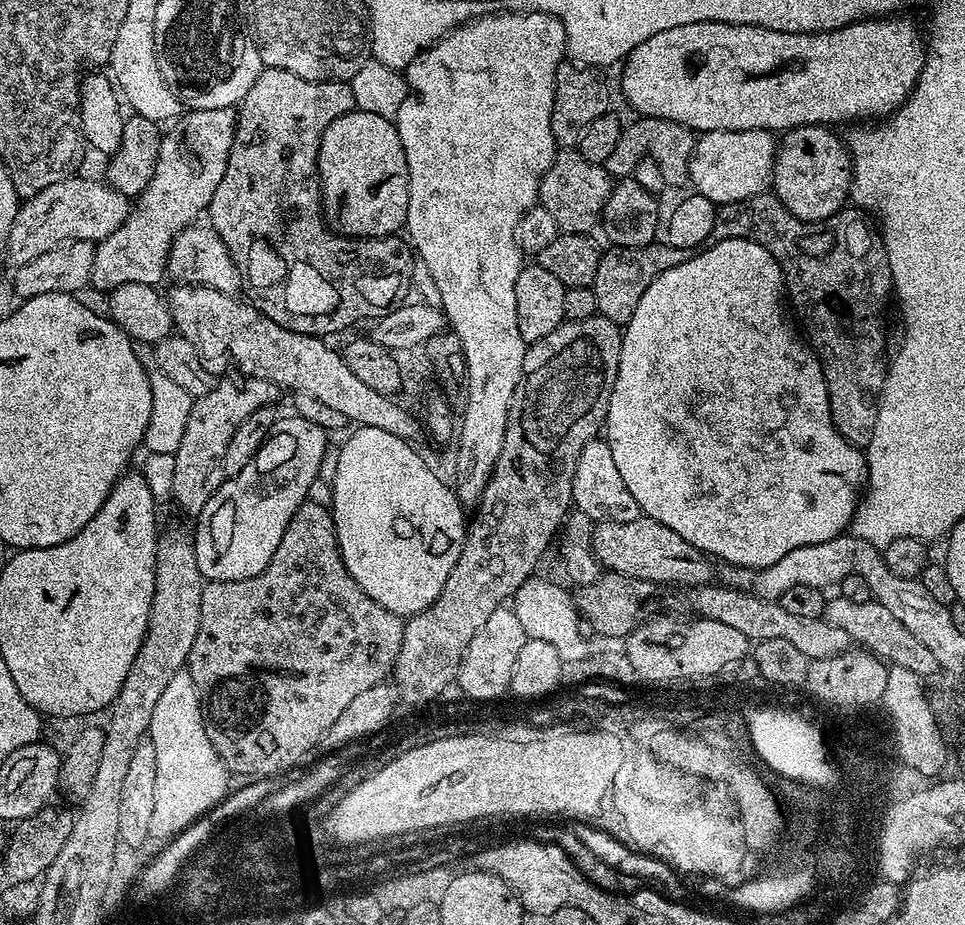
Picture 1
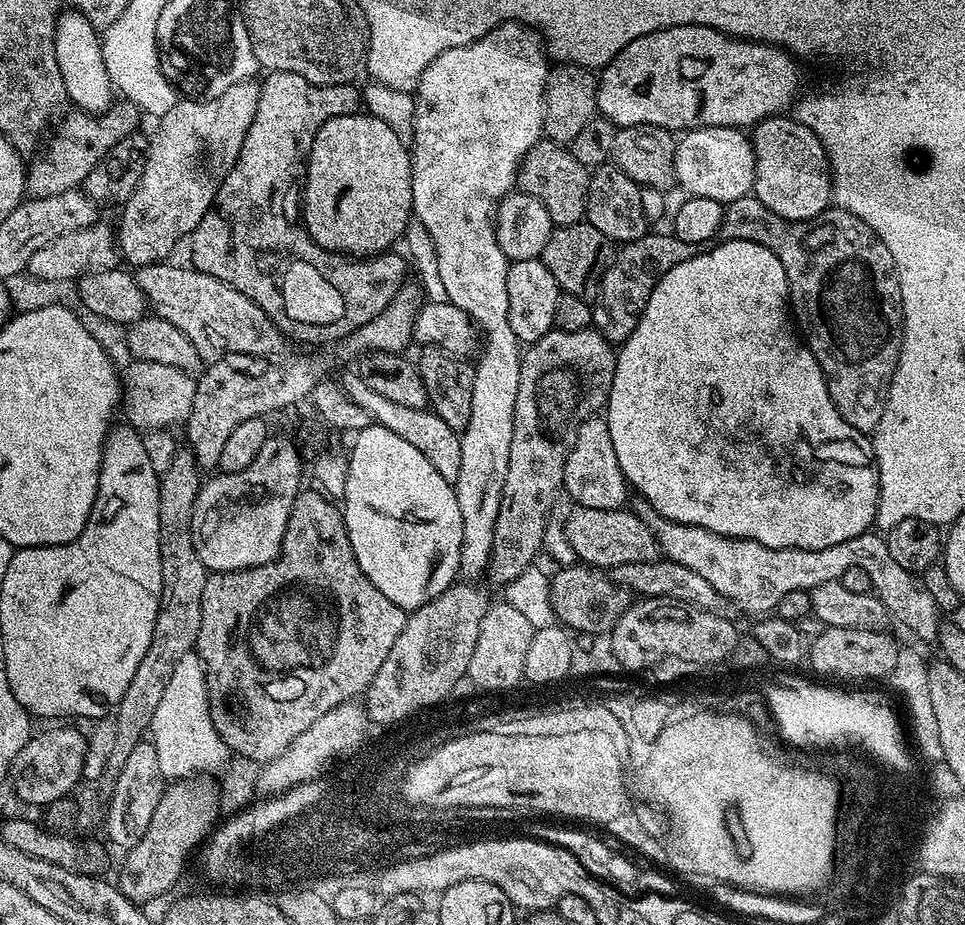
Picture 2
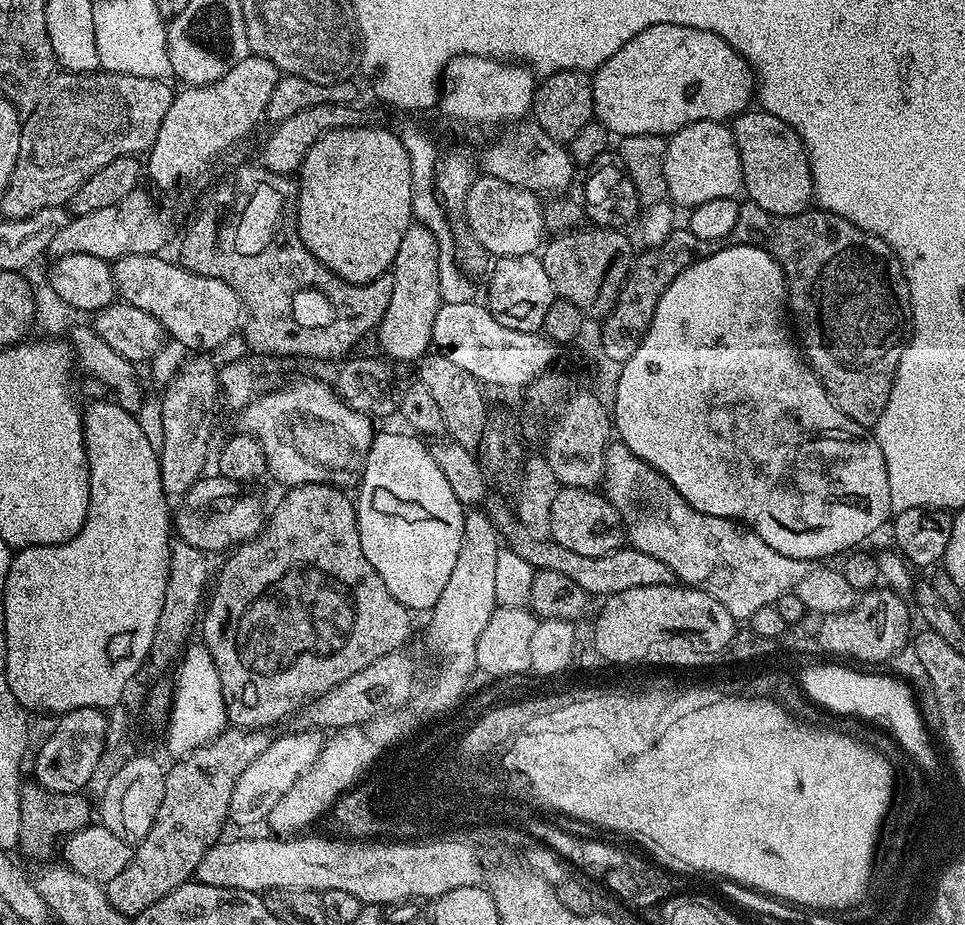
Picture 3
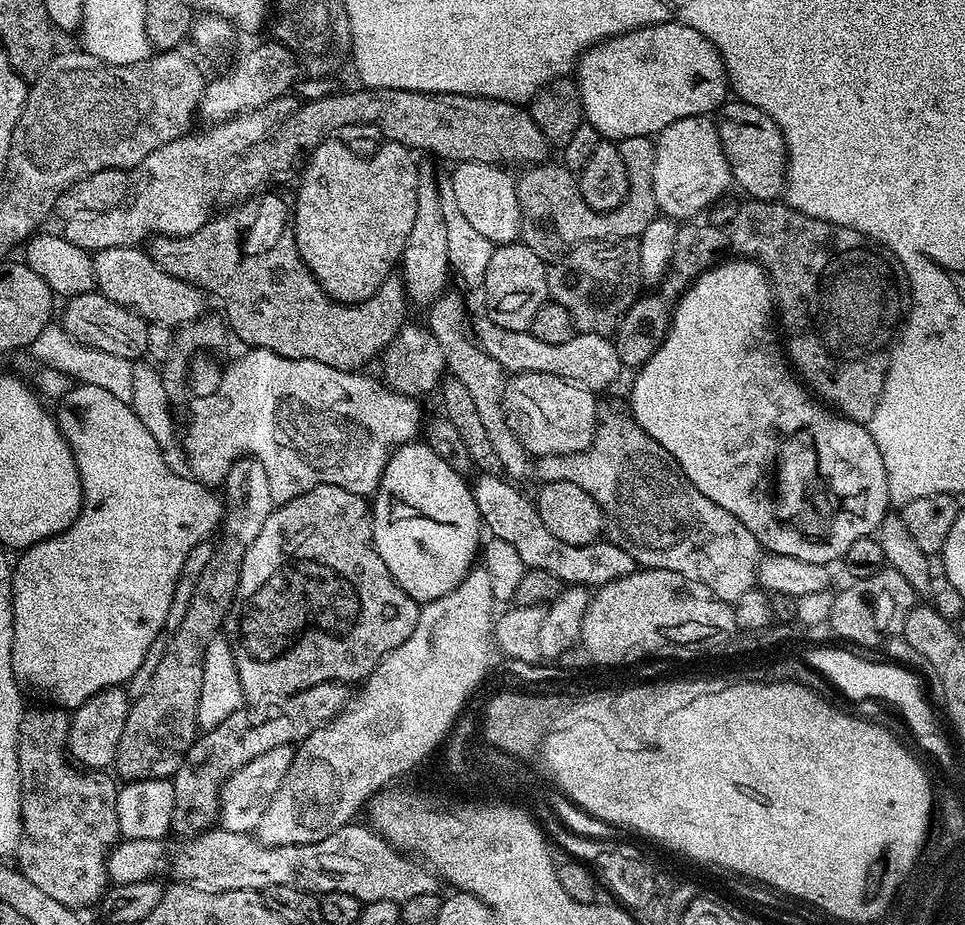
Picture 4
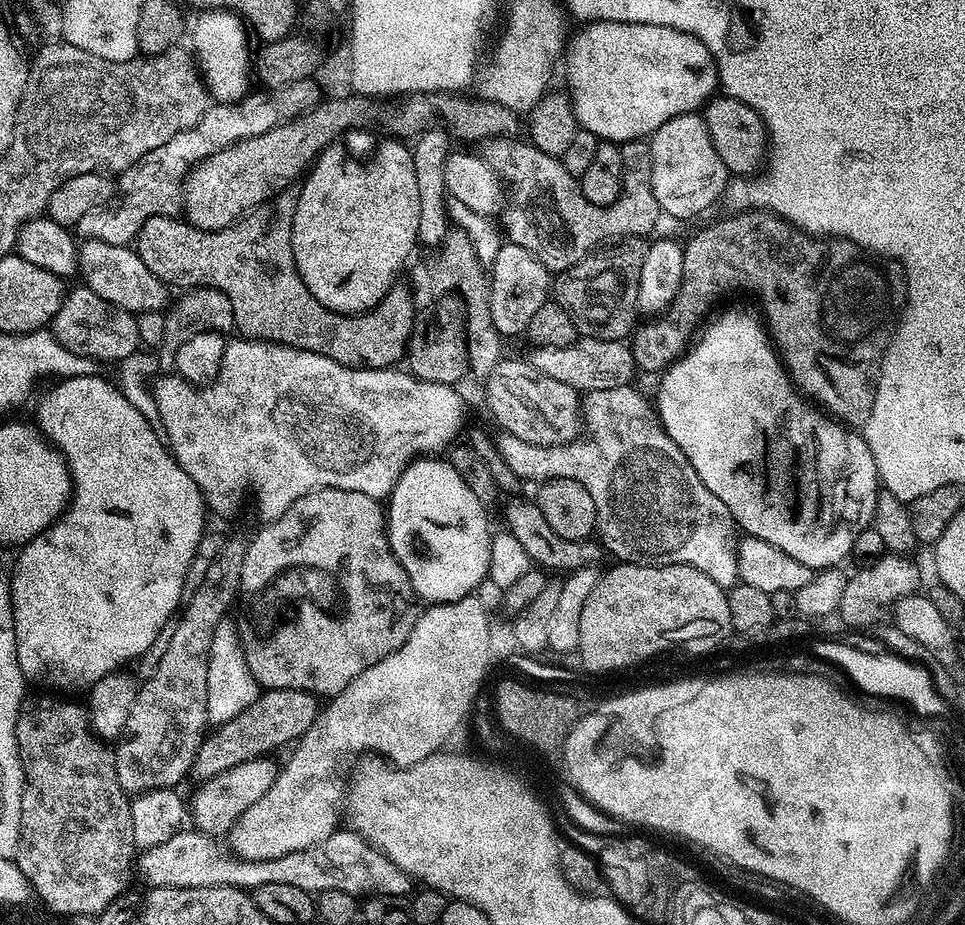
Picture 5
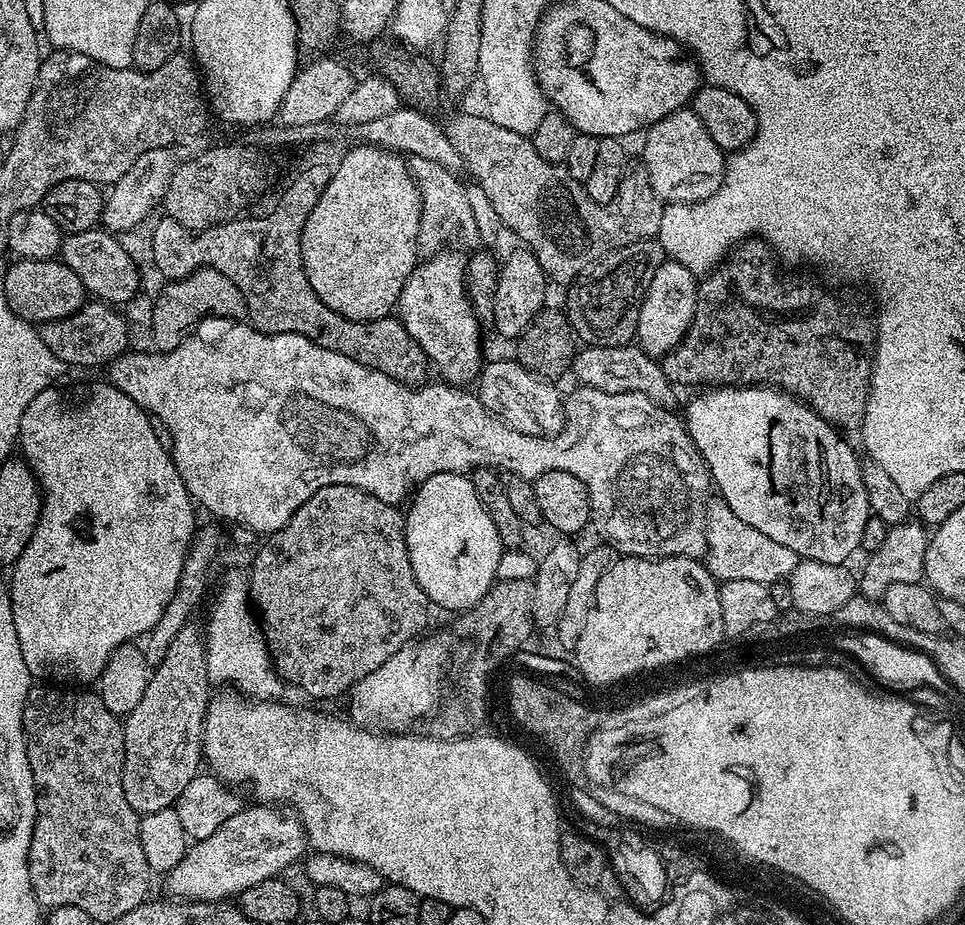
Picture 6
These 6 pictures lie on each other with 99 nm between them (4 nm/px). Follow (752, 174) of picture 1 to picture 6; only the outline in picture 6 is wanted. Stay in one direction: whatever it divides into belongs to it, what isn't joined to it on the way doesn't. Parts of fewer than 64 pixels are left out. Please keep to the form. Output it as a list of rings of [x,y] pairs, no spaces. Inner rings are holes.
[[[691,110],[672,112],[666,118],[662,118],[657,124],[647,129],[648,137],[644,140],[643,167],[648,173],[648,181],[661,200],[674,204],[703,204],[719,189],[719,184],[724,178],[726,167],[725,153],[710,138],[706,126],[700,124],[700,119]]]

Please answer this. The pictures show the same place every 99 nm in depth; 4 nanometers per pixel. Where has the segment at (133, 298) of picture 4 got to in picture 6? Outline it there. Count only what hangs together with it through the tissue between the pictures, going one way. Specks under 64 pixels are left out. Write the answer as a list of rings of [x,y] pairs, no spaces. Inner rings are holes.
[[[99,227],[85,232],[69,232],[63,237],[60,245],[59,259],[64,261],[78,278],[82,278],[89,293],[96,292],[95,299],[107,302],[112,306],[123,306],[141,291],[140,272],[132,261],[132,256],[119,244],[117,237]]]

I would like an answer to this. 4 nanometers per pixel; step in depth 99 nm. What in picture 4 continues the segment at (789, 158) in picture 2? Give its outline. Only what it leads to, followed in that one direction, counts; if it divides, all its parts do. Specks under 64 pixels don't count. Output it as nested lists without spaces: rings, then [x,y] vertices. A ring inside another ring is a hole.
[[[732,98],[719,109],[716,129],[722,150],[732,167],[735,187],[740,187],[745,192],[743,195],[753,200],[779,201],[786,192],[788,147],[784,141],[784,131],[776,125],[774,118],[748,103],[747,99]]]

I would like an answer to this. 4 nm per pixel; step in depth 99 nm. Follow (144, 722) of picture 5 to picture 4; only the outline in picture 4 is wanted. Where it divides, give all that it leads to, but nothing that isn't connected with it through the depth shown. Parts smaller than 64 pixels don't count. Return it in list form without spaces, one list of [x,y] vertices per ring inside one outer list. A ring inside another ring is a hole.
[[[241,456],[234,461],[222,485],[222,499],[224,519],[218,529],[220,541],[215,541],[210,562],[206,562],[202,575],[198,577],[182,622],[178,622],[178,626],[171,629],[167,637],[168,645],[150,682],[150,688],[146,694],[131,701],[114,761],[114,768],[120,771],[121,781],[150,778],[167,780],[175,776],[178,766],[184,761],[184,753],[196,741],[196,711],[198,694],[202,690],[206,646],[218,630],[225,627],[228,607],[238,588],[242,558],[246,558],[250,542],[258,538],[262,525],[266,518],[270,518],[274,507],[266,466],[262,466],[262,462],[253,456]]]

